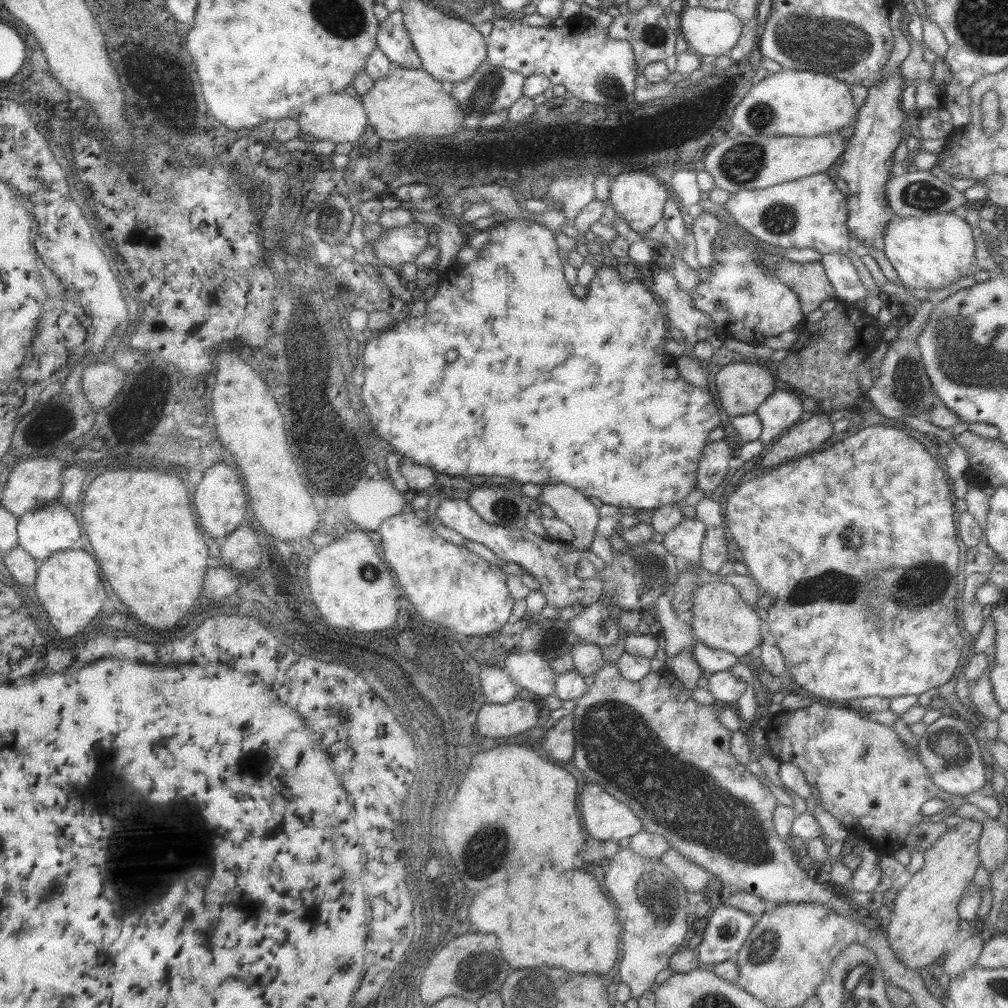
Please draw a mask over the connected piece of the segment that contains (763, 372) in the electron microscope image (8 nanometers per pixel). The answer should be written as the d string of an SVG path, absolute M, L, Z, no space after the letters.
M732 362L725 365L718 374L716 374L716 387L718 388L718 400L720 406L726 414L730 416L743 416L755 413L757 407L771 396L776 387L775 378L772 378L771 372L764 368L762 364L745 364L743 362Z

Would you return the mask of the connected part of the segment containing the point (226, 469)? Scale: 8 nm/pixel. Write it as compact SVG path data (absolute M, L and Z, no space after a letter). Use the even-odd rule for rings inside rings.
M216 464L206 470L202 482L196 486L196 492L192 496L194 510L198 514L200 528L208 532L212 538L222 538L232 533L238 525L245 522L245 514L248 507L248 498L245 488L240 482L240 475L226 464Z

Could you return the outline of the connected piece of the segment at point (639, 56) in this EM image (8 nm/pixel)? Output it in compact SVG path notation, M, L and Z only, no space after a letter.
M651 3L636 12L628 10L627 14L621 14L614 18L610 27L607 28L608 35L612 39L624 39L631 43L635 61L640 65L640 68L644 69L648 63L664 61L668 56L675 55L674 45L678 36L674 30L669 29L667 12L660 5L652 5Z

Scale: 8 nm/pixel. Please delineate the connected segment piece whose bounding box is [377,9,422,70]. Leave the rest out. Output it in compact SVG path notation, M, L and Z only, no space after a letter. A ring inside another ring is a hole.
M400 9L379 22L377 47L398 67L412 70L422 68L420 57L405 30Z

